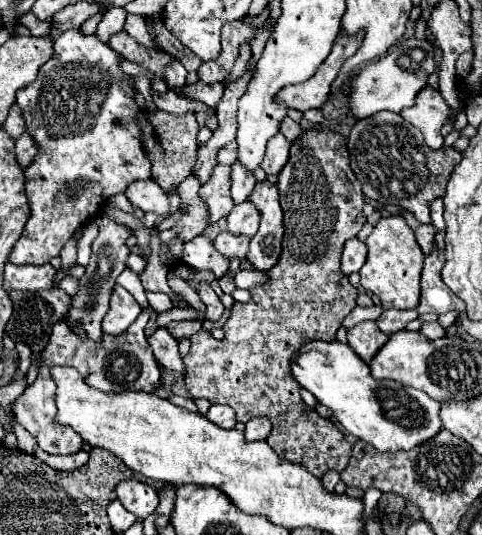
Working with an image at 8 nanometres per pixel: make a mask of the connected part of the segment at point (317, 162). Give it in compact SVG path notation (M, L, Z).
M305 130L295 142L291 142L289 162L279 172L277 180L279 200L283 208L285 236L283 252L279 262L267 270L267 282L251 288L251 300L241 304L235 302L231 316L223 326L223 340L215 340L207 330L201 330L191 338L191 350L183 358L185 362L185 388L197 398L205 398L211 404L227 404L235 410L237 422L249 422L251 418L265 416L271 420L273 430L267 436L269 446L283 456L287 462L305 466L313 476L321 478L327 470L343 472L351 458L351 444L345 440L337 426L321 418L313 408L309 408L299 396L299 384L291 376L291 358L295 352L311 340L335 340L345 316L357 306L355 298L359 292L349 284L349 278L341 274L339 260L343 244L355 238L365 224L363 216L363 192L359 180L349 168L347 140L337 132L327 130Z

